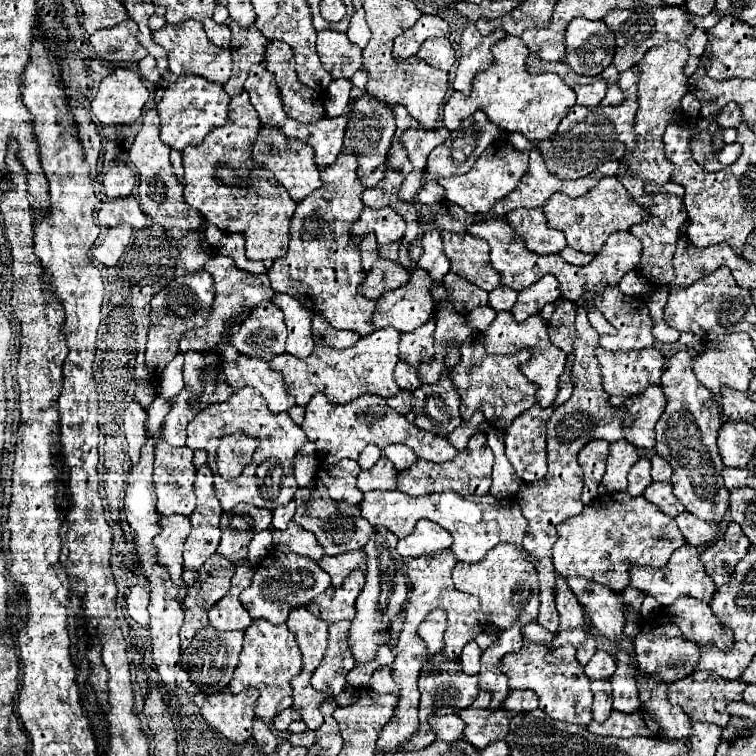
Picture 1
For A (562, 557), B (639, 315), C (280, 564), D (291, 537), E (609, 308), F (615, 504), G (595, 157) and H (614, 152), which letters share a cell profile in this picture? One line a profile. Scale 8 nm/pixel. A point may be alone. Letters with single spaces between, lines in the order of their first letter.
A F
B E
C
D
G H

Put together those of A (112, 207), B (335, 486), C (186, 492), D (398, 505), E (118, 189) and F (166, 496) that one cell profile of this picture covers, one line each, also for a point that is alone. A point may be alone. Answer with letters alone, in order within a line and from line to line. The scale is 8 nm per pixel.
A
B
C F
D
E

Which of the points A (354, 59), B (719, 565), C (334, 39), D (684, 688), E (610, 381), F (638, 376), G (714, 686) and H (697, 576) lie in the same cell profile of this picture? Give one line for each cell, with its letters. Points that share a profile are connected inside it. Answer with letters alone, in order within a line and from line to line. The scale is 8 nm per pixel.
A C
B
D G
E F
H

